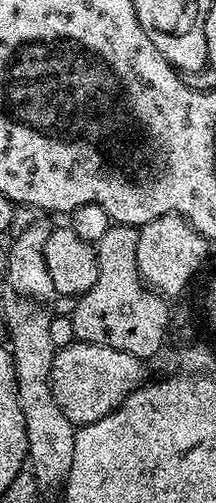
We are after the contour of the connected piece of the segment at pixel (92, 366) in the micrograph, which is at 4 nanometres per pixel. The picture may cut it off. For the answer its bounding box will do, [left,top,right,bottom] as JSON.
[51,340,147,427]

